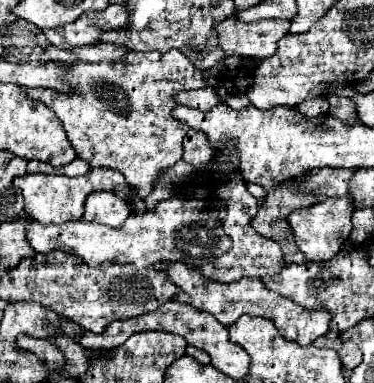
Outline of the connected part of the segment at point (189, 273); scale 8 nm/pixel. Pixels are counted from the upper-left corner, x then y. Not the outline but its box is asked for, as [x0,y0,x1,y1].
[156,262,330,346]

